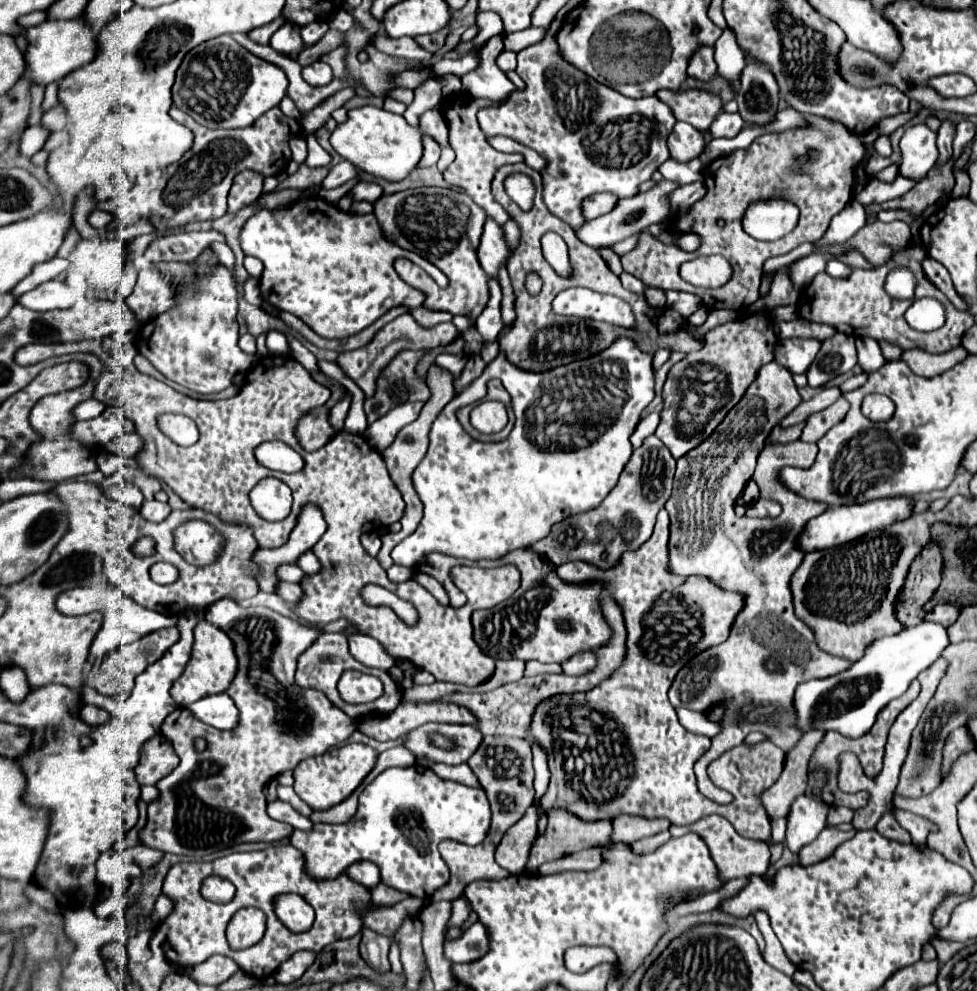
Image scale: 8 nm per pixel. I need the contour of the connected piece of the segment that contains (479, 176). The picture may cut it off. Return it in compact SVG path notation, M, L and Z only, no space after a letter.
M457 94L453 98L447 98L443 102L443 118L447 122L447 128L449 128L449 146L455 150L457 158L453 160L453 164L443 172L443 178L447 180L447 184L451 186L457 186L457 188L463 188L479 206L483 206L483 210L487 212L487 216L493 216L495 222L499 224L505 224L511 216L507 214L507 210L495 202L495 198L491 198L491 190L489 190L489 184L491 184L491 178L495 174L495 170L503 164L515 164L515 162L523 162L523 156L511 156L511 154L501 154L497 152L495 148L491 148L485 140L485 134L479 130L479 124L477 124L477 110L481 108L487 108L487 106L501 106L505 100L499 100L499 102L491 102L491 100L485 100L485 98L473 98L469 94Z

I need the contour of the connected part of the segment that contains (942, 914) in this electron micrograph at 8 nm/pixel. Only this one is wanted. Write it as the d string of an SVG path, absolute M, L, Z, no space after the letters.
M949 898L949 902L943 902L935 908L935 914L933 914L933 926L947 926L949 922L949 916L951 916L951 910L953 910L953 902Z

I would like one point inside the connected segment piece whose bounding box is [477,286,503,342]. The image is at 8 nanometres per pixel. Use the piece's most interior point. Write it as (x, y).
(490, 323)

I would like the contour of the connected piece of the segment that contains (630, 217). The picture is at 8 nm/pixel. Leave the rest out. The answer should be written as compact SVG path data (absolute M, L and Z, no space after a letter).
M659 180L651 190L641 192L641 194L633 196L633 198L619 200L619 204L607 216L585 222L585 226L577 232L579 240L588 246L593 246L593 248L597 248L597 246L613 246L613 244L625 240L625 238L629 238L633 234L639 234L639 232L647 230L647 226L651 226L651 224L661 224L667 218L667 214L671 212L669 196L671 196L671 192L675 188L677 188L675 182Z

